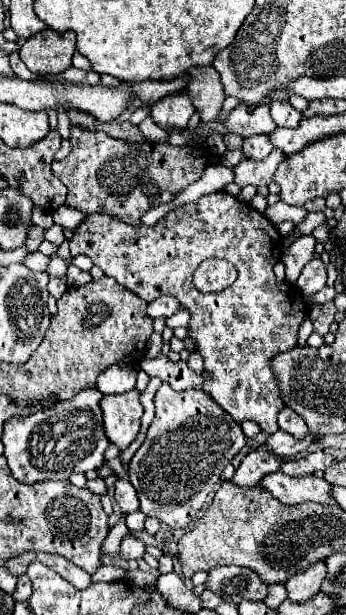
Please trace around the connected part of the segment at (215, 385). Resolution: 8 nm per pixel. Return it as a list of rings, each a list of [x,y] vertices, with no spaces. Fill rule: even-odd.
[[[225,190],[201,196],[193,204],[185,204],[175,212],[169,212],[155,226],[129,226],[117,218],[105,214],[89,214],[75,230],[69,240],[71,256],[85,254],[93,260],[95,266],[103,270],[105,276],[113,276],[121,286],[135,292],[141,300],[151,302],[159,296],[175,296],[183,310],[191,312],[191,322],[187,336],[193,340],[195,350],[203,356],[205,362],[205,384],[201,386],[233,420],[239,424],[253,420],[261,426],[263,432],[277,432],[277,412],[285,406],[281,392],[277,388],[277,378],[273,376],[269,360],[275,354],[291,350],[297,346],[297,332],[303,324],[309,308],[303,302],[303,294],[295,284],[279,280],[273,274],[273,266],[281,258],[283,238],[277,228],[259,214],[253,206],[239,202],[235,196]],[[205,258],[223,258],[231,262],[239,276],[233,286],[217,294],[201,294],[193,288],[193,272]]]

